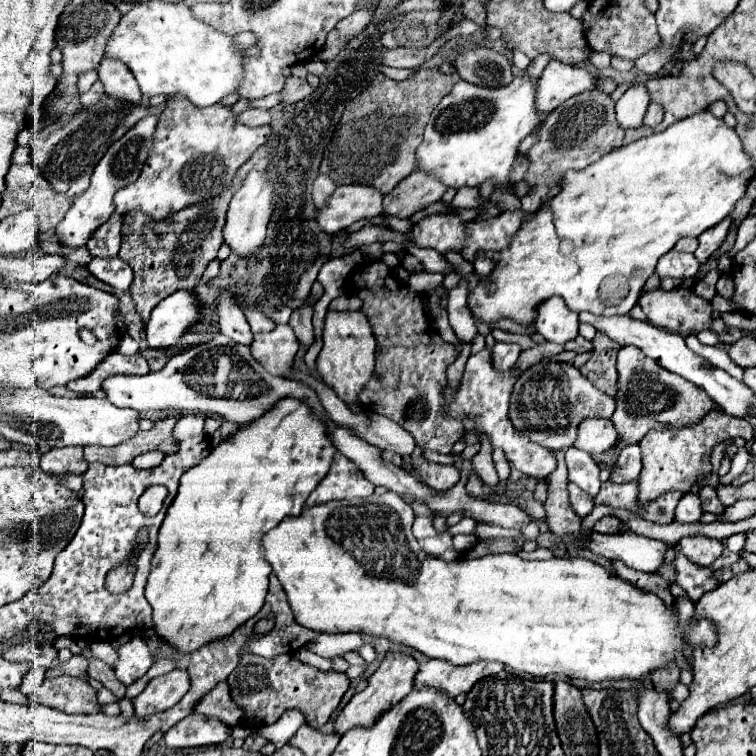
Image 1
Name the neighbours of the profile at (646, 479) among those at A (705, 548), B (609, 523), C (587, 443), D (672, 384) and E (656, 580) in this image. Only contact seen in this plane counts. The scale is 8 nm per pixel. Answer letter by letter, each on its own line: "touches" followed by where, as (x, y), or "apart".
A: apart
B: apart
C: apart
D: touches (678, 427)
E: apart

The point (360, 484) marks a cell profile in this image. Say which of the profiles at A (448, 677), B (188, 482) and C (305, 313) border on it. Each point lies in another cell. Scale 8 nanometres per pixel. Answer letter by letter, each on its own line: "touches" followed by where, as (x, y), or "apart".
A: apart
B: touches (322, 479)
C: apart

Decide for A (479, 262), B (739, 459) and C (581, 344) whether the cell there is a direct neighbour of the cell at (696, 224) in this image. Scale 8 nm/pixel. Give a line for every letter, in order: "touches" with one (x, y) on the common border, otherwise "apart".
A: touches (492, 269)
B: apart
C: apart

